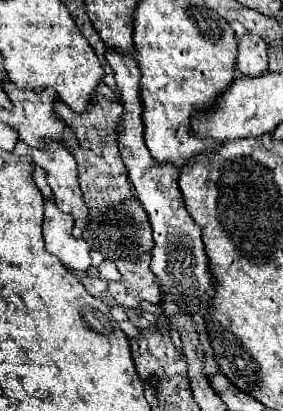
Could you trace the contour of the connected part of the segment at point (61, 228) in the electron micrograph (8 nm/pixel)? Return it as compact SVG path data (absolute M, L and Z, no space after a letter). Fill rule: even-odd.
M54 195L44 201L44 239L46 249L54 253L64 265L84 271L92 265L88 245L72 235L74 219L54 205Z

